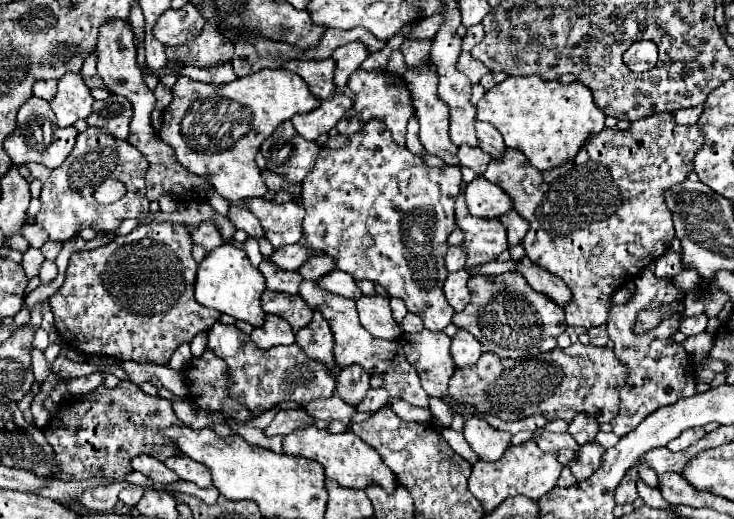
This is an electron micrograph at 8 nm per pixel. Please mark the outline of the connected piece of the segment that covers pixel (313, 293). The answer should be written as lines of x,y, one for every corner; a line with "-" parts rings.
303,280
299,294
311,308
321,306
319,310
327,318
331,332
333,332
333,338
335,338
333,354
335,354
337,368
347,368
351,364
359,364
369,376
377,376
377,374
383,376
383,382
385,382
383,386
391,398
401,398
413,406
429,408
429,396
425,396
425,390
421,388
421,382
419,382
415,368
405,360
405,352
403,352
401,344
397,340
375,338
369,330
365,330
357,318
355,300
349,300
349,298
343,298
337,294
329,294
329,292
317,288
317,284
313,280

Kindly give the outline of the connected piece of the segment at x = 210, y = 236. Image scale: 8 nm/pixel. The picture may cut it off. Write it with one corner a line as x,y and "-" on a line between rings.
207,220
207,222
201,222
199,226
185,226
185,228
191,234
193,244
203,246
205,252
211,252
223,244
223,236
221,236
215,220

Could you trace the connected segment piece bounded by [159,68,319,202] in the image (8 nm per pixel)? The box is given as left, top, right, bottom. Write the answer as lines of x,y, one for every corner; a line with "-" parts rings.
285,68
261,70
221,86
201,84
181,76
173,86
173,100
163,112
159,136
165,144
173,146
177,160
189,172
207,176
219,196
235,202
267,192
255,164
261,142
269,138
283,120
295,114
309,114
317,104
319,98
311,94
305,80

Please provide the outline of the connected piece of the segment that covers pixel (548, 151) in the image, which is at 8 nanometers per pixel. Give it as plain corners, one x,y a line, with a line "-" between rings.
507,76
479,100
477,118
493,124
505,144
521,150
539,170
557,168
573,160
583,144
605,128
605,112
595,104
589,88
579,82
561,84
539,76

